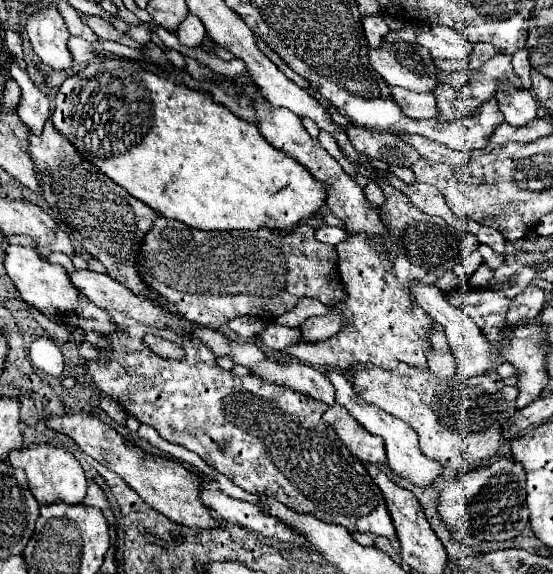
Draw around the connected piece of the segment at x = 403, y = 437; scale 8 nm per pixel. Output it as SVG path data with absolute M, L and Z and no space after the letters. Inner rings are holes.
M327 370L325 374L327 374L327 378L331 380L331 384L335 386L335 400L337 400L341 406L345 406L347 412L349 412L369 434L381 436L381 438L385 440L387 464L389 464L389 468L391 468L397 476L409 480L409 482L411 482L413 486L417 486L417 488L429 488L429 486L433 484L433 480L435 480L437 476L441 476L443 466L441 466L437 460L431 460L431 458L423 456L423 452L419 450L419 444L417 444L417 434L415 434L415 430L413 430L407 422L403 422L403 420L399 420L399 418L395 418L395 416L383 412L383 410L377 408L377 406L371 406L371 404L363 402L363 398L359 398L359 396L355 394L353 384L351 384L343 374L339 374L337 370Z

